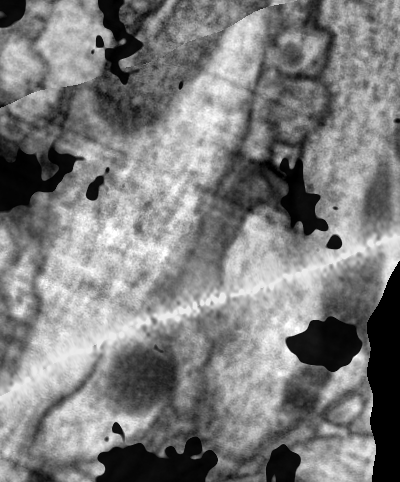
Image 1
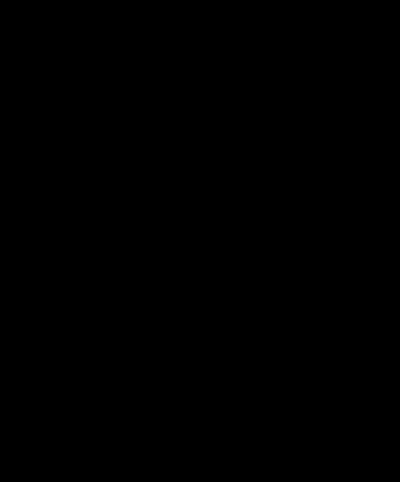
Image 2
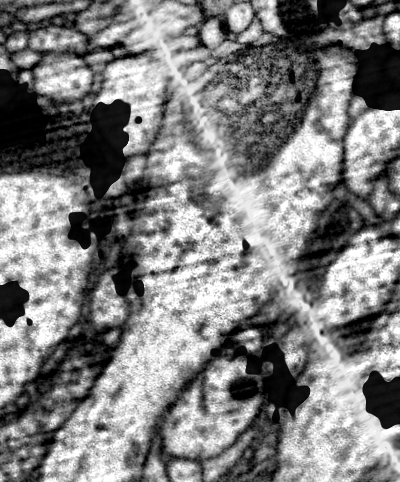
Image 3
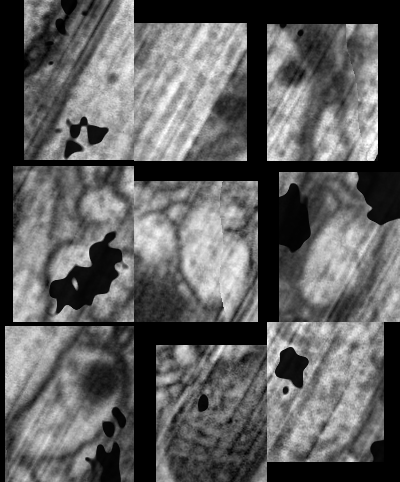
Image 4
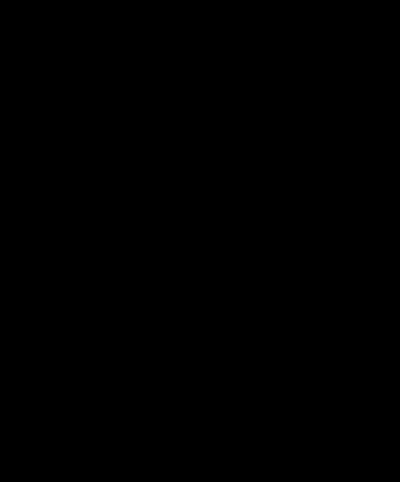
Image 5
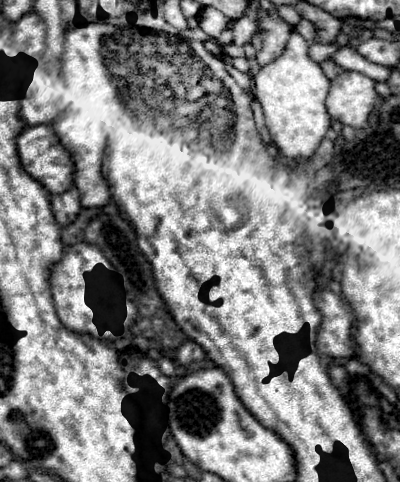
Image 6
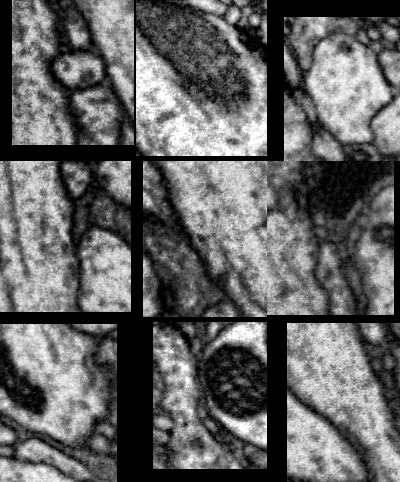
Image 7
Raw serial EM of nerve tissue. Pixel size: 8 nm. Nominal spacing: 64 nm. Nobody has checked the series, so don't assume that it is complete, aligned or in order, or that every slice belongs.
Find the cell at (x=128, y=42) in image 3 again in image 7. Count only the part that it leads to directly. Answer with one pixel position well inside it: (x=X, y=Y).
(x=313, y=21)

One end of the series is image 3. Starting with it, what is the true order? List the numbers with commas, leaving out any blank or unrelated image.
3, 4, 6, 1, 7

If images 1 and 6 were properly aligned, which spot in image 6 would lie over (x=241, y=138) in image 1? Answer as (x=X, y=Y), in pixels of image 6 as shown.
(x=110, y=184)

